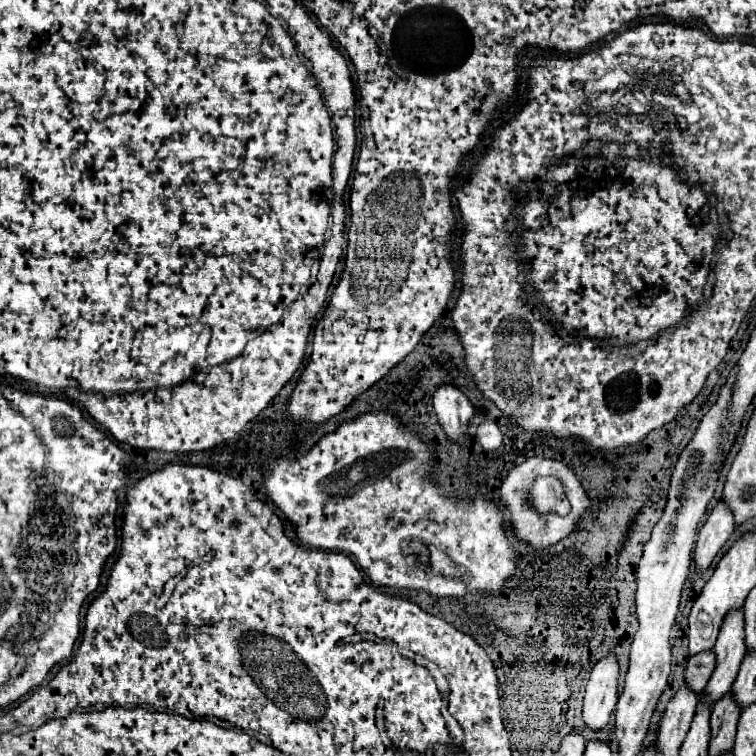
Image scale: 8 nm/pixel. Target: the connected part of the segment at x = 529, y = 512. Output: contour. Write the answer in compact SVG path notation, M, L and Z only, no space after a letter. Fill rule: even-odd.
M530 458L530 460L526 460L526 462L522 462L520 466L516 466L516 468L506 476L506 480L502 482L502 486L500 486L500 498L502 498L502 502L508 506L508 514L510 514L512 526L514 526L514 530L516 530L516 536L518 536L520 540L528 542L528 544L530 544L532 548L536 548L536 550L542 550L542 548L552 546L552 544L560 542L562 538L566 538L566 536L574 530L574 526L576 526L576 522L580 520L582 512L590 506L590 500L588 500L586 492L582 490L578 478L574 476L574 472L572 472L566 464L556 462L556 460L546 460L546 458ZM538 476L554 476L554 478L560 478L560 482L562 482L562 486L564 486L564 494L566 494L566 498L568 498L570 504L572 504L570 516L566 516L566 518L562 518L562 516L558 516L558 514L546 514L546 516L544 516L544 514L536 514L536 508L534 508L534 506L528 506L528 490L530 490L530 486L532 486L534 478L538 478Z

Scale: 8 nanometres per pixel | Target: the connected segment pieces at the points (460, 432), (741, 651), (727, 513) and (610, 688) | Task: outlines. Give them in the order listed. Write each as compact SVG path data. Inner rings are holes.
M440 384L434 392L434 410L448 438L464 442L466 426L474 416L474 406L462 388L456 384Z
M732 610L732 614L724 618L724 626L720 626L714 652L716 652L716 670L704 688L712 702L720 700L732 688L740 662L746 654L744 610Z
M720 500L698 532L698 542L694 552L694 564L698 570L710 566L714 556L720 552L720 548L734 532L734 526L736 524L732 518L732 510L728 510L728 506L724 506L724 500Z
M610 650L602 660L598 660L590 672L584 694L582 718L594 730L604 728L610 720L610 714L618 702L618 676L620 666L614 650Z

